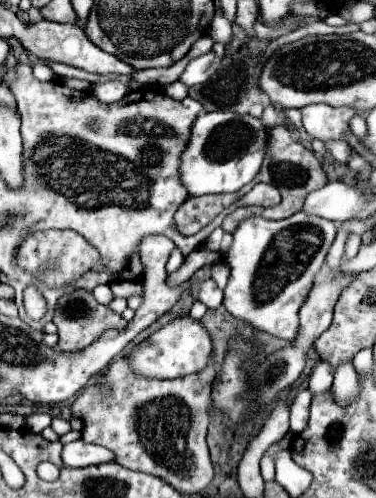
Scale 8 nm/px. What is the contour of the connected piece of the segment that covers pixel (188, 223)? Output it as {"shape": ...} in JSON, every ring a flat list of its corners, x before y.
{"shape":[[244,191,236,193,220,193,220,195,202,195,202,197,188,197,174,215,176,227,182,235,194,235,202,227,206,227,222,209,230,207,236,199,240,199]]}

